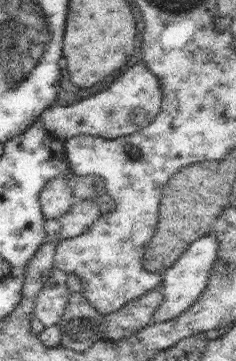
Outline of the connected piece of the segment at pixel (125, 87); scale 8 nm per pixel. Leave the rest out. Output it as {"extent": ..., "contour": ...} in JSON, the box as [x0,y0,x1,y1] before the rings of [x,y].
{"extent":[39,62,163,143],"contour":[[[144,62],[128,68],[126,74],[122,74],[109,88],[110,90],[102,90],[71,105],[54,104],[39,116],[39,120],[47,131],[63,143],[76,135],[92,135],[105,139],[131,136],[145,129],[158,116],[163,92],[158,78],[146,68]]]}

